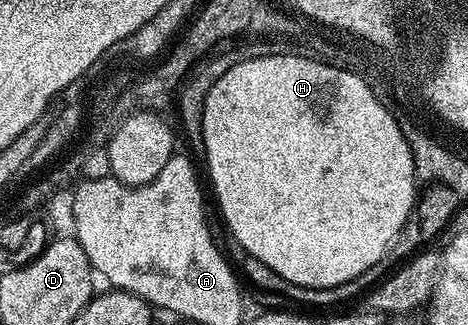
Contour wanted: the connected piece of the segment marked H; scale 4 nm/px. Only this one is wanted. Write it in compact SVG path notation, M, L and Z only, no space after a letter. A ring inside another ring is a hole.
M291 54L267 55L266 57L247 59L243 63L235 63L235 67L231 67L231 71L227 71L227 75L219 78L211 87L211 91L207 91L207 99L203 103L203 127L201 128L203 152L205 152L205 161L209 164L209 181L213 184L213 193L217 196L217 205L221 208L222 215L225 216L225 225L233 232L234 239L242 245L240 248L244 252L249 253L255 259L259 259L259 263L267 263L267 267L271 267L271 271L275 271L275 275L279 275L299 287L330 289L331 287L339 287L339 283L347 283L351 279L361 277L363 271L367 271L367 267L375 267L375 263L379 263L383 259L383 255L389 252L389 244L395 240L399 235L399 231L407 223L409 216L413 214L413 206L418 198L419 182L416 167L413 165L411 149L405 138L402 122L397 122L389 114L388 107L376 97L377 95L375 90L369 87L359 74L352 74L351 71L340 70L339 67L329 66L327 63L316 62L315 59L303 58L299 55Z

